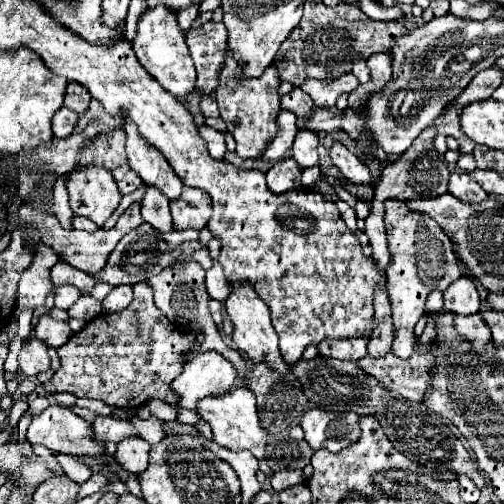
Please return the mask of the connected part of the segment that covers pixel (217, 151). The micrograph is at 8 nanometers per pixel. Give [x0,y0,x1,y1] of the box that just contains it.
[199,124,227,160]

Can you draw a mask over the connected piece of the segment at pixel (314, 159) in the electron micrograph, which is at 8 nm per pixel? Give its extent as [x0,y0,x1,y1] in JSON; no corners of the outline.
[293,132,319,170]

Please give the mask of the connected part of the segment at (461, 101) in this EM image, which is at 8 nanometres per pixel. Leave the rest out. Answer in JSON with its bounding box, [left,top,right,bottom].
[453,68,501,112]

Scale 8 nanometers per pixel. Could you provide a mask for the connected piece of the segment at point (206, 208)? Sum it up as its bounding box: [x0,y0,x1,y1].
[171,188,211,230]

